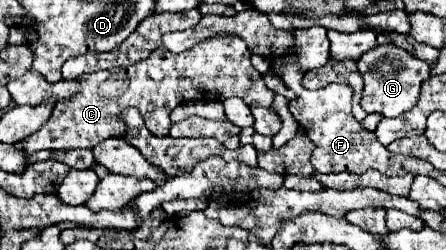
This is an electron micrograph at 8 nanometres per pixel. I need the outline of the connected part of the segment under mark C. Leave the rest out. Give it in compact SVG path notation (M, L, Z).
M216 35L178 55L158 47L148 59L134 63L128 69L116 67L96 71L80 77L78 83L80 93L68 101L56 103L50 119L34 135L22 141L28 155L40 149L92 149L108 137L124 137L126 127L124 121L120 121L120 113L128 107L140 111L152 135L164 137L172 127L170 111L184 101L240 97L250 107L270 107L274 101L274 93L264 85L262 75L250 63L246 43L240 37L230 35Z

